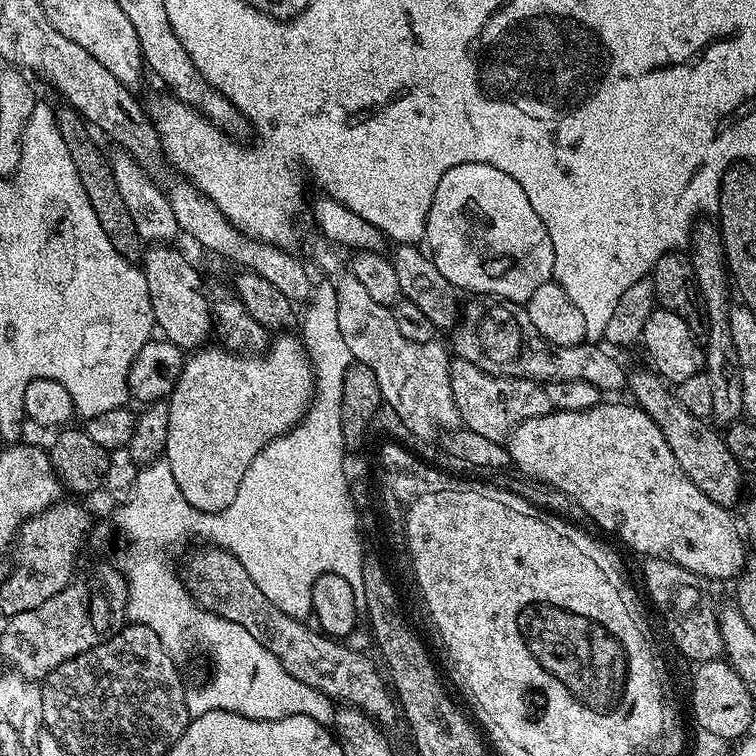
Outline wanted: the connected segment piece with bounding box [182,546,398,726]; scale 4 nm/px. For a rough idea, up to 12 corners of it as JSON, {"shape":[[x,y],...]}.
{"shape":[[234,553],[185,562],[201,608],[250,630],[298,682],[380,726],[379,667],[275,608]]}

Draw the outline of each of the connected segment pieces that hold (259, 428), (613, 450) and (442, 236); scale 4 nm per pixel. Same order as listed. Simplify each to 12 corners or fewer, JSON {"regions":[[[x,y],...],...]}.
{"regions":[[[303,343],[204,346],[167,397],[163,459],[199,512],[300,423]],[[635,403],[550,410],[506,437],[644,558],[705,581],[746,544]],[[489,164],[442,174],[427,251],[456,289],[523,305],[554,246]]]}

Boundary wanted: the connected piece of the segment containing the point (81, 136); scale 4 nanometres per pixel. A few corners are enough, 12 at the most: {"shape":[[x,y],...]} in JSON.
{"shape":[[71,106],[55,109],[58,134],[106,238],[142,256],[134,218],[114,186],[108,156]]}

